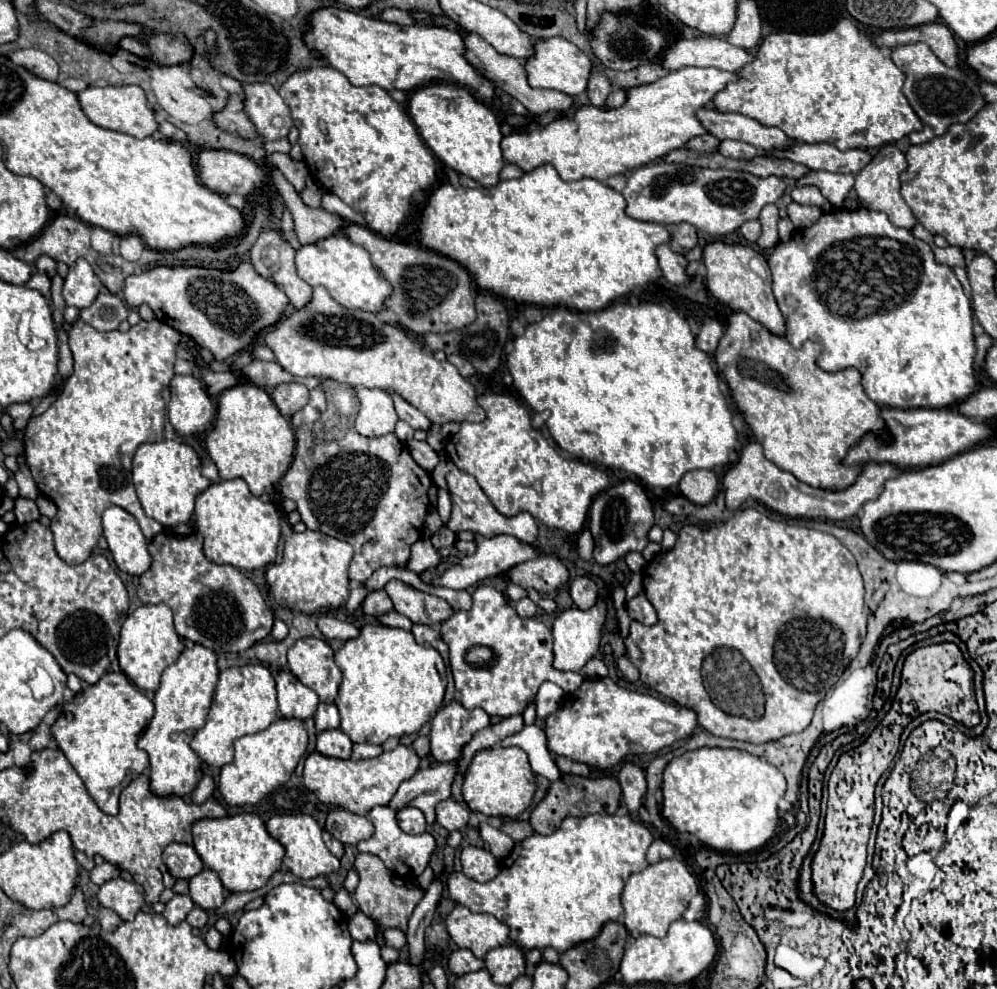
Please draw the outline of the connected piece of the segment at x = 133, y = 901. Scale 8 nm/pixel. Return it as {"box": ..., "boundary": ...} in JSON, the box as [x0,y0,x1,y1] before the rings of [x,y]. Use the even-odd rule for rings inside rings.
{"box":[97,878,143,920],"boundary":[[[113,878],[99,888],[97,900],[101,906],[117,912],[123,920],[133,920],[143,906],[143,888],[135,882]]]}

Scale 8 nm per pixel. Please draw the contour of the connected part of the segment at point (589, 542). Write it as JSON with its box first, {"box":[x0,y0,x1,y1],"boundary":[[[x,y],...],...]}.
{"box":[577,528,593,560],"boundary":[[[585,528],[581,534],[579,534],[579,538],[577,538],[577,550],[579,550],[579,556],[583,558],[583,560],[591,560],[591,556],[593,556],[593,536],[591,536],[591,532]]]}

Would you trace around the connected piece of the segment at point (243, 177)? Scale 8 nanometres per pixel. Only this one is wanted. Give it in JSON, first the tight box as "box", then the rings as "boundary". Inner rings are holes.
{"box":[197,150,263,211],"boundary":[[[229,150],[199,152],[197,170],[203,186],[217,194],[223,194],[240,211],[247,202],[245,196],[253,192],[255,182],[263,180],[263,170],[251,158]]]}

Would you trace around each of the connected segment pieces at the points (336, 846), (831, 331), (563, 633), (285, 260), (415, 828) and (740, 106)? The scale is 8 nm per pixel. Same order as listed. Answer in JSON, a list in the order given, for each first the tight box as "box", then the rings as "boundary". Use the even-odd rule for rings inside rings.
[{"box":[323,828,343,858],"boundary":[[[323,828],[323,840],[325,840],[327,848],[329,848],[329,850],[331,850],[335,856],[339,856],[339,858],[343,856],[343,844],[341,844],[339,840],[335,840],[335,838],[333,838],[333,836],[331,836],[331,834],[329,834],[325,828]]]},{"box":[769,208,975,408],"boundary":[[[869,208],[859,210],[831,210],[825,212],[813,226],[795,230],[789,242],[779,242],[771,256],[769,256],[769,268],[773,276],[773,294],[779,304],[779,310],[785,318],[785,338],[791,346],[801,348],[805,340],[815,340],[823,344],[823,350],[817,358],[817,366],[825,372],[837,372],[843,368],[857,368],[861,372],[861,386],[865,394],[877,402],[879,406],[891,406],[891,408],[945,408],[953,402],[963,402],[969,394],[975,390],[975,374],[973,374],[973,356],[975,356],[975,344],[973,344],[973,314],[969,298],[963,292],[963,286],[955,278],[953,270],[945,264],[937,264],[933,258],[933,252],[929,244],[915,238],[909,230],[899,228],[891,224],[887,214],[875,212]]]},{"box":[553,596,607,672],"boundary":[[[599,596],[589,610],[579,608],[563,610],[553,622],[553,668],[579,672],[585,666],[585,662],[593,658],[595,652],[599,650],[601,628],[605,624],[605,618],[607,618],[607,604],[603,596]]]},{"box":[249,228,313,310],"boundary":[[[263,228],[249,252],[249,260],[257,274],[273,280],[291,300],[295,310],[301,310],[311,300],[313,288],[295,272],[295,250],[275,230]]]},{"box":[397,808,427,834],"boundary":[[[401,808],[401,810],[397,810],[397,824],[399,824],[399,828],[403,832],[409,832],[409,834],[421,834],[421,832],[427,830],[425,816],[417,808]]]},{"box":[713,18,923,150],"boundary":[[[849,18],[839,20],[833,28],[821,34],[795,34],[775,32],[767,34],[757,46],[753,62],[737,72],[739,80],[729,82],[713,98],[719,112],[739,112],[757,120],[763,126],[781,128],[791,140],[819,144],[827,142],[839,150],[849,148],[879,148],[891,144],[913,130],[921,130],[923,122],[909,106],[901,88],[905,74],[885,56],[871,38]]]}]

